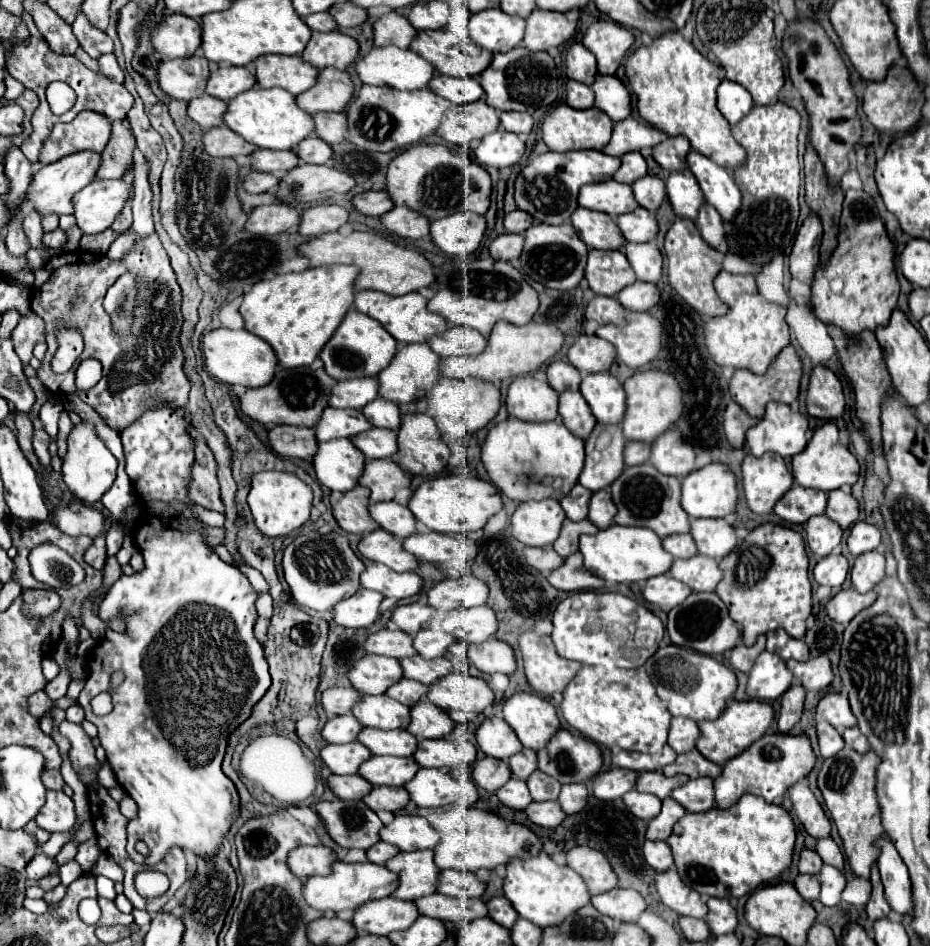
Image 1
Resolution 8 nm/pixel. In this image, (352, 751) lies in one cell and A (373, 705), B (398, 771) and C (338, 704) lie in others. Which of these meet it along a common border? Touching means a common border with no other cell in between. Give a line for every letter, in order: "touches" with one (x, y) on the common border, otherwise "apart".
A: apart
B: touches (361, 763)
C: apart

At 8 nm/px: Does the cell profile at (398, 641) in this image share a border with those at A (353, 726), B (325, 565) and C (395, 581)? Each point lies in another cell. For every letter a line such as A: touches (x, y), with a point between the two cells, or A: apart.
A: apart
B: apart
C: apart

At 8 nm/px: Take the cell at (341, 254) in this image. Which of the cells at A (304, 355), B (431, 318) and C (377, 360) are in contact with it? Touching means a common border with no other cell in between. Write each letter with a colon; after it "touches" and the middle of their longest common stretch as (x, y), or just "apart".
A: touches (342, 264)
B: touches (382, 292)
C: apart

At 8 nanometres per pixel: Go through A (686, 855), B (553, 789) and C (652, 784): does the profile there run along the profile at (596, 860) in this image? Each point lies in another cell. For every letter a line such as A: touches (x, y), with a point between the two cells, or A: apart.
A: apart
B: apart
C: apart

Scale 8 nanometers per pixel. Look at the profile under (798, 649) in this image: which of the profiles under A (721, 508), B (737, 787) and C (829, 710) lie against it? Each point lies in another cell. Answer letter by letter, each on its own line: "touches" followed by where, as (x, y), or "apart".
A: apart
B: apart
C: apart

